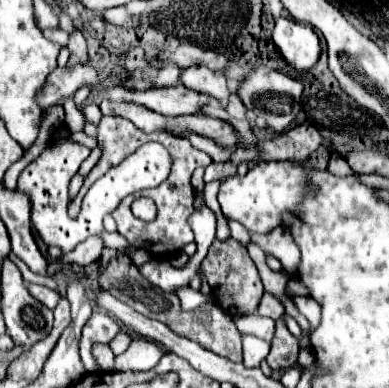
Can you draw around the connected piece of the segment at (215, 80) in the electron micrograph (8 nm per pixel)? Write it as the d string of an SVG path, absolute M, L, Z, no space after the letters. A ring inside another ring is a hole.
M192 65L182 73L182 85L196 93L206 93L206 95L214 97L224 109L228 105L230 91L226 87L226 77L222 73L210 71L208 67Z

